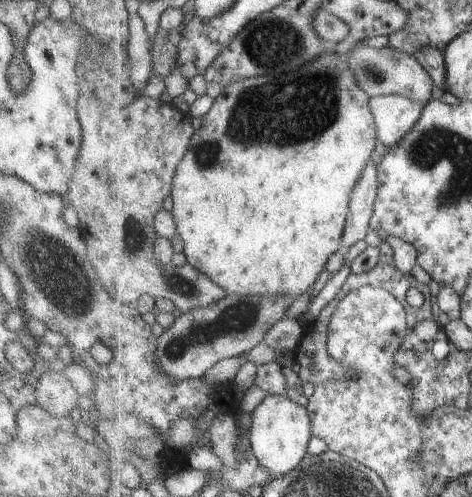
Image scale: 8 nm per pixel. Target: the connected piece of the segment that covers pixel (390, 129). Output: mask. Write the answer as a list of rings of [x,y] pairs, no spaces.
[[[378,95],[371,98],[371,109],[379,126],[379,140],[388,148],[393,149],[407,136],[408,132],[419,124],[426,108],[422,101],[404,95]]]

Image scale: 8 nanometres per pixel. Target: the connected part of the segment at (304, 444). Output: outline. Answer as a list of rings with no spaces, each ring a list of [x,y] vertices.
[[[268,395],[252,413],[253,423],[249,438],[255,455],[275,477],[285,477],[306,460],[313,436],[313,418],[306,406],[300,406],[287,395]]]

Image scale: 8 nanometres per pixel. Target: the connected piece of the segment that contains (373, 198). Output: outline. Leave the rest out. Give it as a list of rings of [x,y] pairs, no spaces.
[[[372,159],[352,197],[352,218],[348,218],[348,226],[343,238],[344,251],[368,236],[378,195],[379,165]]]

